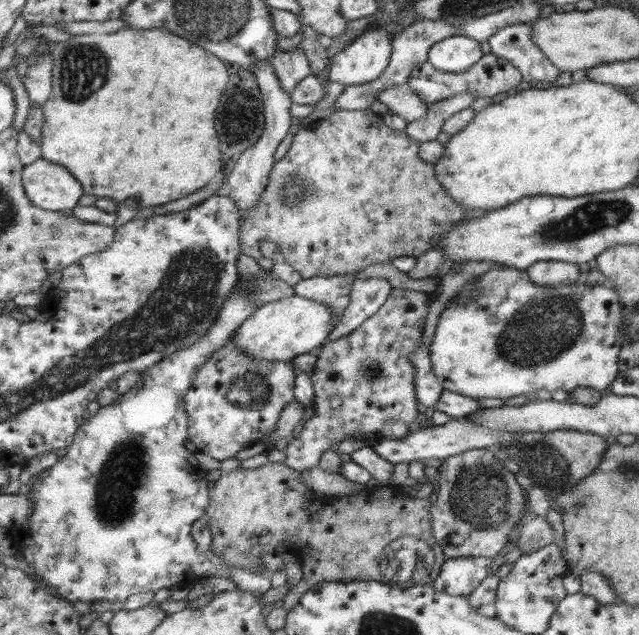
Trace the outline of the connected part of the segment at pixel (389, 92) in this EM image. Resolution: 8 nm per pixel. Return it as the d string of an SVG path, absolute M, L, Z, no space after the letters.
M399 84L378 93L377 99L407 123L427 115L429 105L409 84Z

